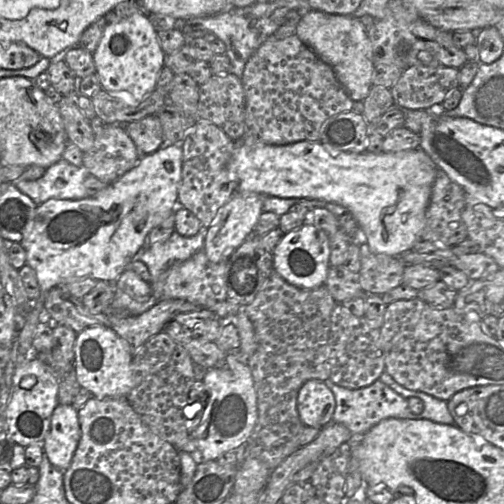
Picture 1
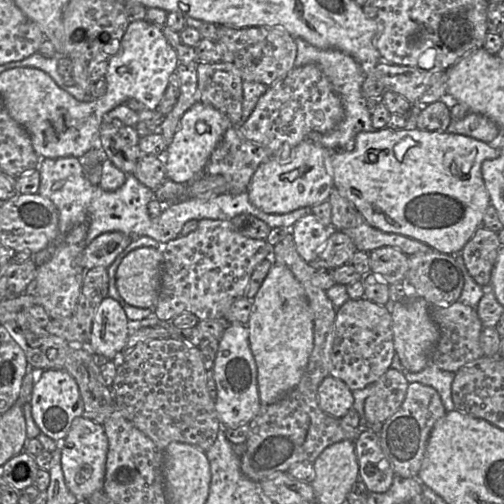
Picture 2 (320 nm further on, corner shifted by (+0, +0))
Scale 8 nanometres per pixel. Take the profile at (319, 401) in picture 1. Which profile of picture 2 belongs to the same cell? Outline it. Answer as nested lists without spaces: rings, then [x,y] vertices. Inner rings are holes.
[[[328,375],[318,387],[318,405],[322,411],[341,419],[353,407],[351,389],[342,380]]]

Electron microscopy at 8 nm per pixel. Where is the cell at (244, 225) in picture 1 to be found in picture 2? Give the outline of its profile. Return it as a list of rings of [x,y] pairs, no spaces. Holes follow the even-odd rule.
[[[308,139],[291,150],[289,162],[270,157],[253,174],[247,193],[250,202],[269,214],[286,214],[300,207],[313,207],[328,200],[334,187],[331,151]]]

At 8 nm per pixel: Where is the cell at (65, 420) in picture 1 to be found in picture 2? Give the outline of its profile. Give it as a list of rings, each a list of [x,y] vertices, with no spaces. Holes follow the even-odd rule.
[[[82,416],[75,418],[64,438],[64,446],[61,449],[61,467],[65,483],[78,501],[86,501],[93,493],[103,490],[107,452],[108,438],[103,426]]]

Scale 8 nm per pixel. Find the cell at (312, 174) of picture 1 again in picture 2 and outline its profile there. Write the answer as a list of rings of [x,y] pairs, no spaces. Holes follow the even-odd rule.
[[[409,126],[399,130],[382,128],[360,132],[348,149],[332,152],[331,172],[334,187],[372,227],[416,239],[444,254],[455,254],[482,225],[485,210],[491,202],[481,166],[483,161],[499,155],[499,149],[461,134],[424,131]]]

